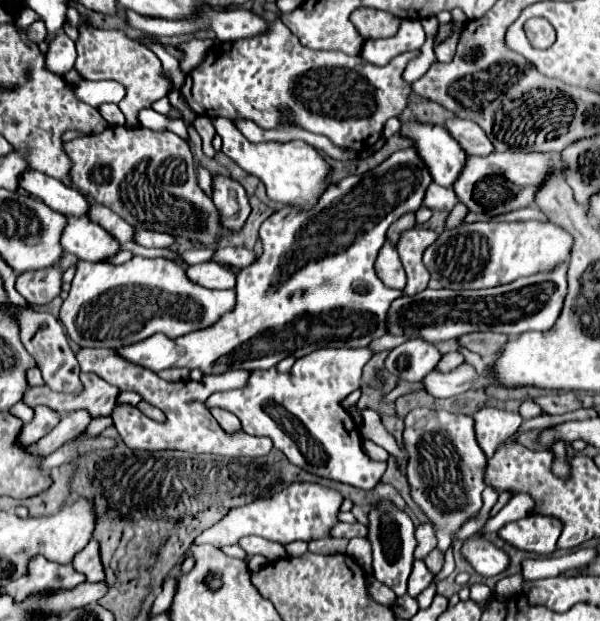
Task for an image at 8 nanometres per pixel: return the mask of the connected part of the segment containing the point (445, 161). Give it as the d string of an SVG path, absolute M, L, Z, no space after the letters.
M393 117L385 125L385 139L389 139L391 135L401 135L401 137L407 137L413 141L417 155L423 159L423 163L427 165L427 169L437 185L451 187L455 183L455 179L459 177L459 171L463 169L463 161L467 155L463 153L463 149L459 149L459 143L453 137L449 137L449 133L443 125L431 125L431 123L421 123L421 121L401 121L401 119Z

